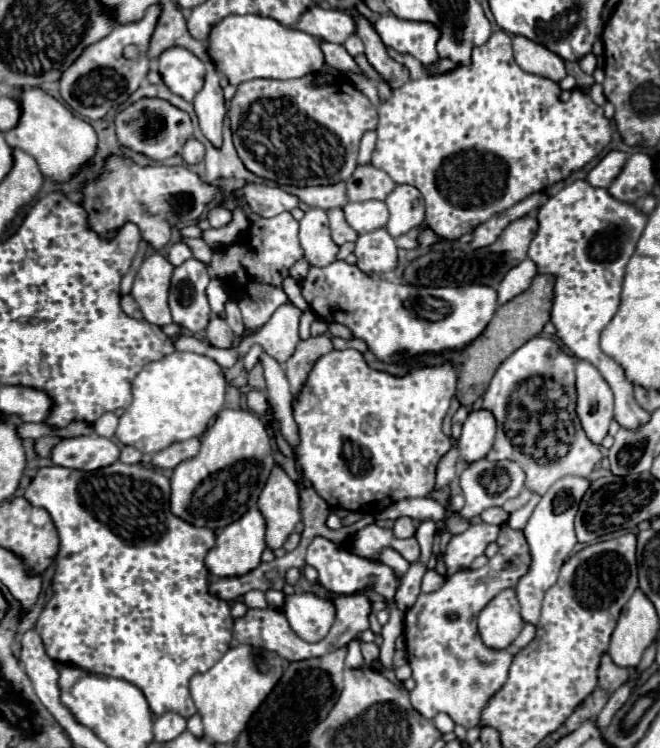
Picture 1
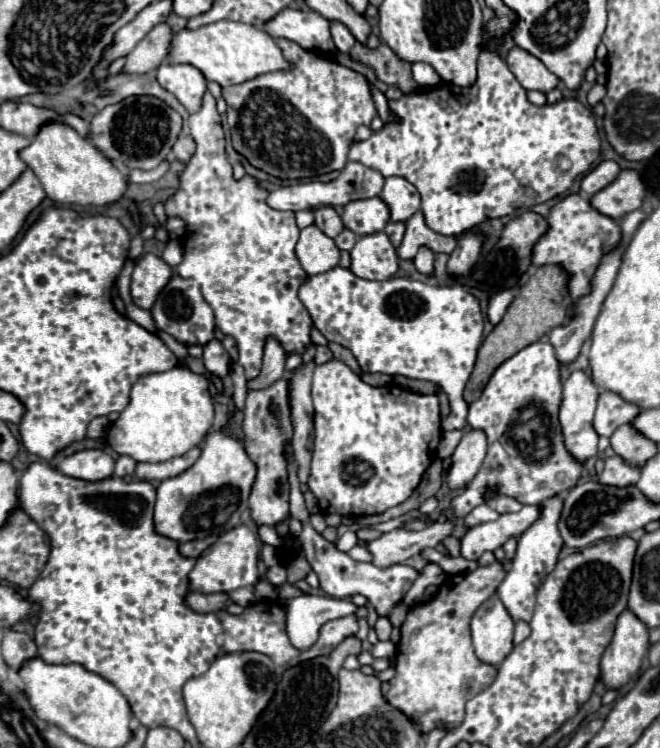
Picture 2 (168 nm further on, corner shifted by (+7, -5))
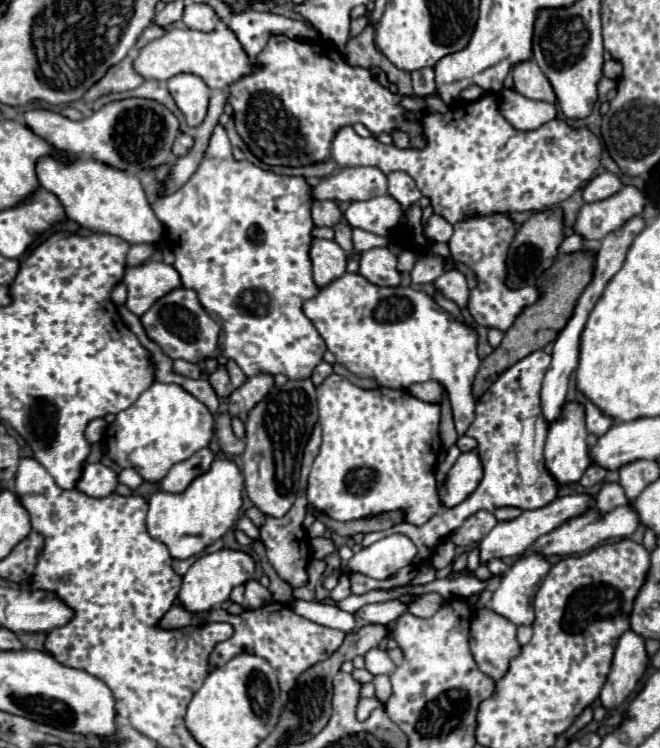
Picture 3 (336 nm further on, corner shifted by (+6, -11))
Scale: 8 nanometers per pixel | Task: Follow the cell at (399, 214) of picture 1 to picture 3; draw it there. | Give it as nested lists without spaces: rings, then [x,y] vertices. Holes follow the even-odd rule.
[[[395,171],[395,173],[389,173],[387,179],[389,179],[389,191],[387,193],[393,199],[397,199],[397,203],[401,205],[403,211],[407,211],[411,205],[415,205],[421,199],[421,191],[417,189],[415,181],[407,173]]]

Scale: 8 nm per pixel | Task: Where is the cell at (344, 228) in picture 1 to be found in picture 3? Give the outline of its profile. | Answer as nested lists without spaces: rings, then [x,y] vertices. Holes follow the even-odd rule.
[[[317,201],[311,211],[315,227],[335,227],[341,221],[341,211],[335,201]]]

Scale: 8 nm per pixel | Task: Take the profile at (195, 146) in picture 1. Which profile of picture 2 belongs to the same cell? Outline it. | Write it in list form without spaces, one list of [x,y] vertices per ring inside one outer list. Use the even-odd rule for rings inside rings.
[[[180,135],[180,137],[178,137],[178,141],[174,143],[172,151],[174,151],[174,155],[176,155],[176,159],[178,159],[178,161],[188,163],[188,161],[190,161],[190,157],[192,157],[192,153],[196,151],[196,143],[194,143],[194,139],[192,139],[192,137],[184,137],[184,135]]]

